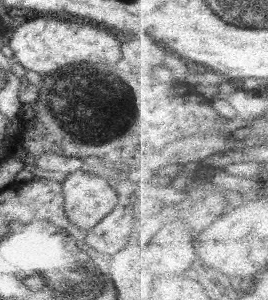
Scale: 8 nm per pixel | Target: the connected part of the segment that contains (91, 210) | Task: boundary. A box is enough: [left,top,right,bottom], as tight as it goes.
[62,168,118,231]

